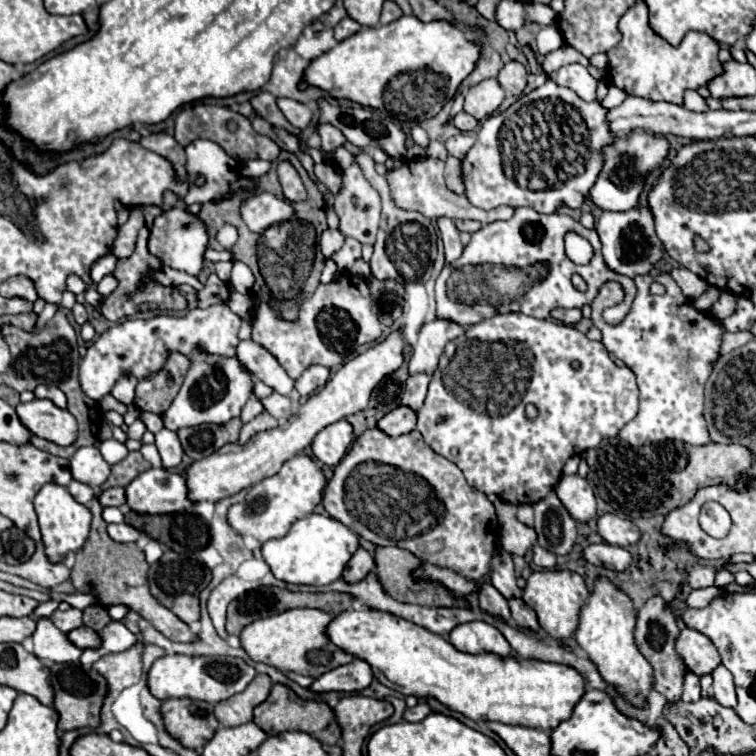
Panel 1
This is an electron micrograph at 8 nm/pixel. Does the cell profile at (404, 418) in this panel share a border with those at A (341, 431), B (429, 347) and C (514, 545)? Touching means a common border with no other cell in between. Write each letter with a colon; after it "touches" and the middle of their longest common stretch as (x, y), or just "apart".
A: apart
B: apart
C: apart

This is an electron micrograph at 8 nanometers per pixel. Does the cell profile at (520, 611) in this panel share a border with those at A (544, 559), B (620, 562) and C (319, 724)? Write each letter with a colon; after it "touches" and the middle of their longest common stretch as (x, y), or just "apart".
A: apart
B: apart
C: apart

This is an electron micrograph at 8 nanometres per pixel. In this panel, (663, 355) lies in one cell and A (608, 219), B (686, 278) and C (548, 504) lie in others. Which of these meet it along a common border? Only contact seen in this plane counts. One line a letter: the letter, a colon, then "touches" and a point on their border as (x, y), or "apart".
A: touches (640, 274)
B: touches (680, 287)
C: apart

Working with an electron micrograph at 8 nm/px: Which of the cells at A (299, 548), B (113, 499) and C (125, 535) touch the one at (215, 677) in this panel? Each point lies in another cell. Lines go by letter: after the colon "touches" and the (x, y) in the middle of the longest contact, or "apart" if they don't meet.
A: apart
B: apart
C: apart

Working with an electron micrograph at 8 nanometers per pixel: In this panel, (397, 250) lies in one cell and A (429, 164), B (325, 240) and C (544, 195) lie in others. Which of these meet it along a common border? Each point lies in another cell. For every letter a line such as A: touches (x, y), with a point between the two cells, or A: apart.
A: touches (400, 207)
B: apart
C: apart

